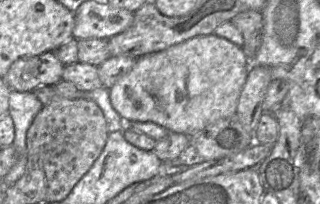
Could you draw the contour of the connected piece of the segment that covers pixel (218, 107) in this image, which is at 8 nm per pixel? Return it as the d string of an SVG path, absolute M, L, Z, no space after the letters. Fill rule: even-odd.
M215 34L197 36L163 51L139 57L132 69L109 88L111 104L126 123L153 122L169 132L192 136L236 113L251 66L243 47Z

